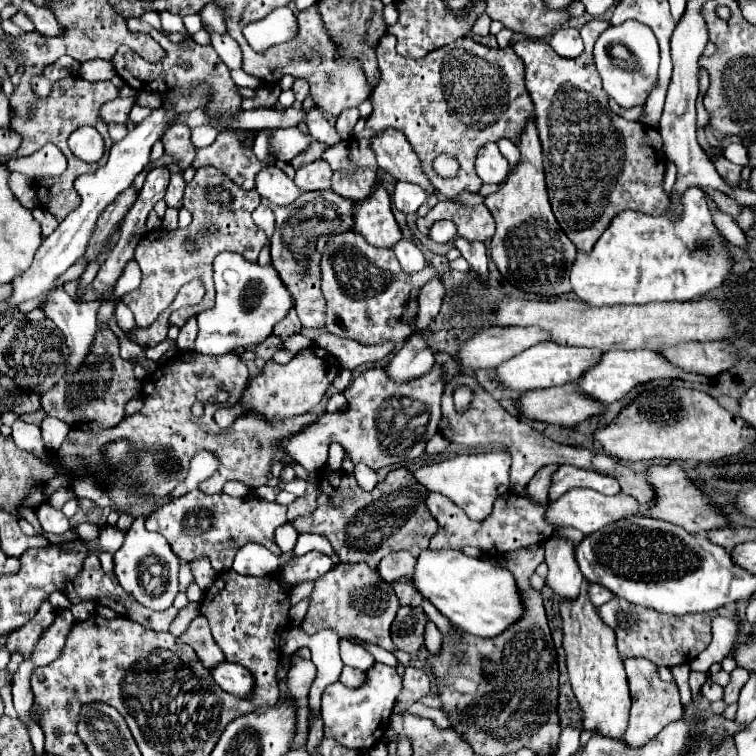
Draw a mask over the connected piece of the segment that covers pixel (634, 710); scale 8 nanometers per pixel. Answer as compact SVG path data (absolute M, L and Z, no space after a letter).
M627 658L625 672L629 680L631 690L631 714L629 714L629 726L623 734L625 742L631 746L645 746L653 736L657 736L669 722L679 720L683 716L683 706L679 702L679 690L675 684L663 682L659 678L659 670L655 664L647 662L647 658Z

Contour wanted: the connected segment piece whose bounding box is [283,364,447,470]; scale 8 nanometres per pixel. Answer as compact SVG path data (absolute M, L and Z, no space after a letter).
M439 364L423 374L423 378L415 378L415 382L391 382L385 368L369 368L341 392L349 402L345 412L323 414L319 422L285 440L283 450L297 458L307 470L321 470L325 466L331 442L339 442L353 464L361 462L373 470L415 460L425 454L429 438L439 430L441 394L445 384L443 368Z

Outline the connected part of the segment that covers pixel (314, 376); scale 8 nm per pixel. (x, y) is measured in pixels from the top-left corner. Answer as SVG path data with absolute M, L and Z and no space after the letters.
M309 346L297 352L293 360L283 366L269 360L263 372L249 382L239 402L229 408L219 408L214 414L214 420L221 429L228 429L239 416L245 416L251 412L257 412L259 416L265 416L271 422L275 418L285 420L285 418L311 412L311 408L315 408L317 402L325 396L325 390L333 384L333 378L337 374L339 374L339 362L327 350L317 346Z

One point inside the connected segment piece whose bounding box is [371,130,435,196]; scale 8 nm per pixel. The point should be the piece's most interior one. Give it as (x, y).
(394, 155)

